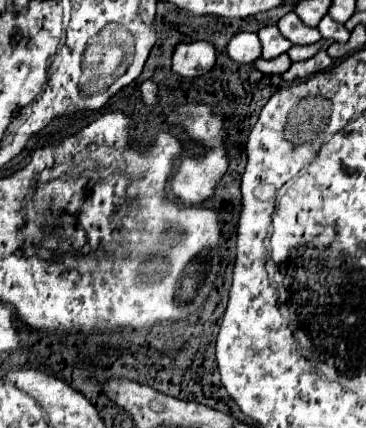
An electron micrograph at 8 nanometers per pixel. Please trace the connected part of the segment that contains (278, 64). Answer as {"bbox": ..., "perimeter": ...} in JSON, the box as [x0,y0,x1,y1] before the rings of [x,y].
{"bbox":[255,54,291,74],"perimeter":[[[281,54],[281,56],[273,58],[273,60],[263,60],[263,58],[259,58],[259,60],[255,62],[255,68],[257,68],[259,72],[263,72],[263,74],[283,74],[283,72],[289,70],[289,66],[291,66],[291,60],[289,60],[287,54]]]}

